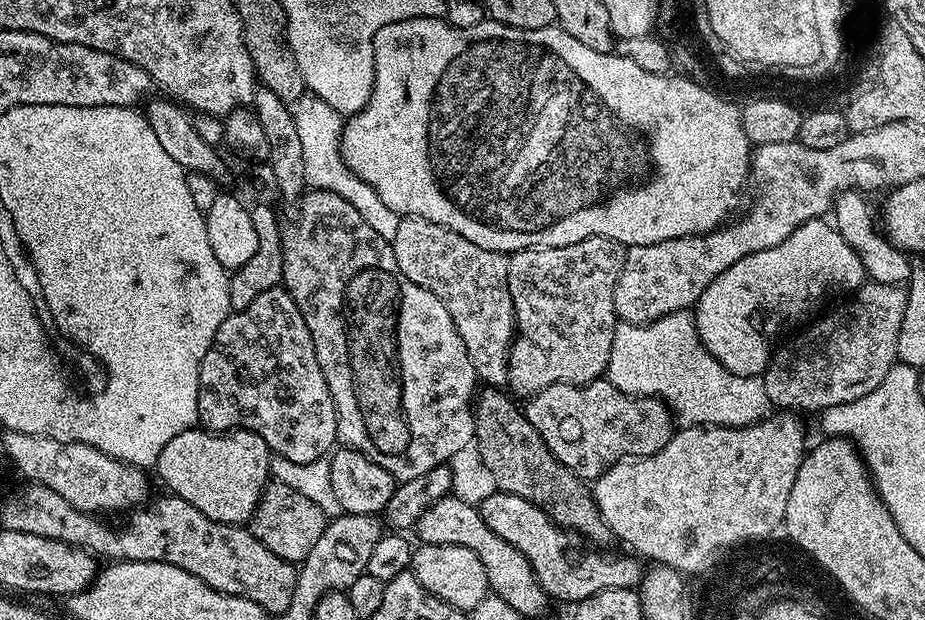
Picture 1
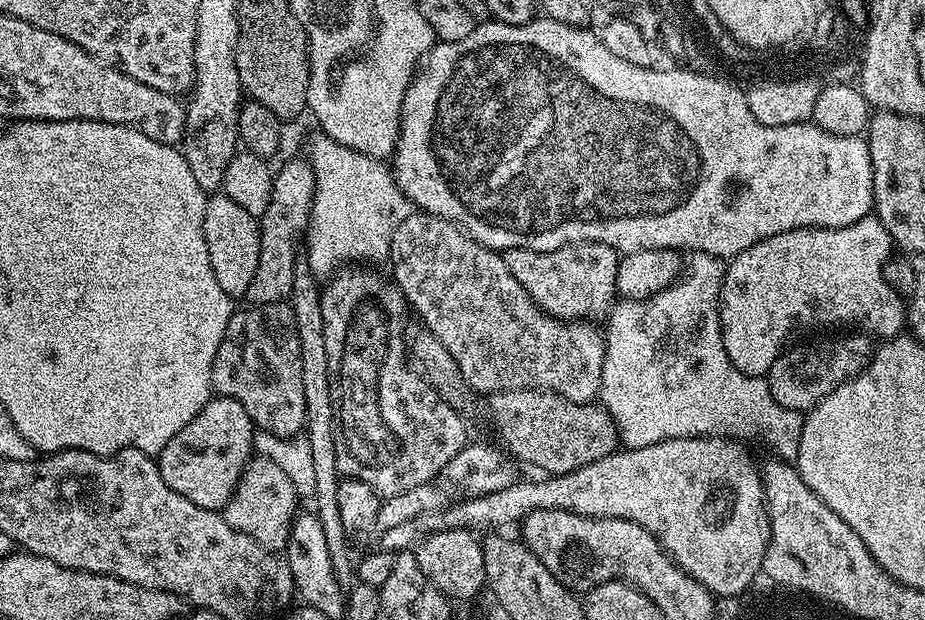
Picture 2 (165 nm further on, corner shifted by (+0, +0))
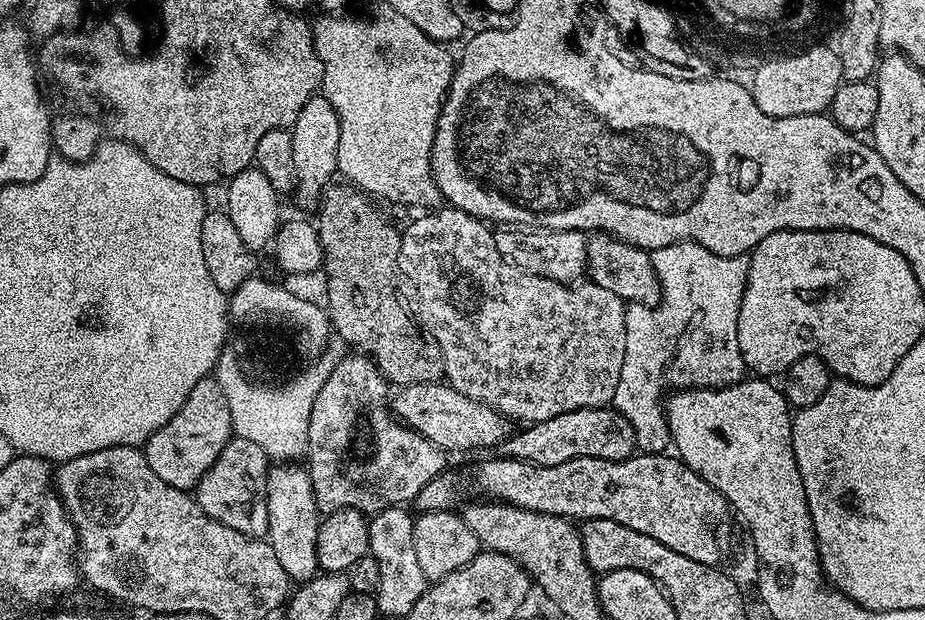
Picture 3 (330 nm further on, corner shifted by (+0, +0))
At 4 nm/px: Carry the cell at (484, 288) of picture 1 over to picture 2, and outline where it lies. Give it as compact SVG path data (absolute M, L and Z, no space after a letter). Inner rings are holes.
M416 210L406 218L406 222L402 222L402 226L398 226L398 230L394 230L392 251L390 253L391 260L391 279L396 287L400 289L400 293L404 295L405 300L408 301L411 311L415 315L416 312L420 315L419 323L423 327L430 329L438 338L438 342L442 342L442 346L446 346L446 350L450 350L450 358L454 358L454 362L458 362L458 366L462 370L462 378L473 393L484 392L483 394L491 394L502 390L538 388L541 392L556 392L570 402L578 402L579 404L593 403L599 397L600 383L602 382L602 362L604 361L604 332L601 329L596 329L597 325L592 322L582 320L565 322L556 320L553 316L548 316L536 305L534 298L530 298L530 294L526 294L526 290L518 282L518 278L514 278L510 274L503 255L497 249L482 246L472 236L469 236L463 228L456 227L448 220L432 216L429 212Z

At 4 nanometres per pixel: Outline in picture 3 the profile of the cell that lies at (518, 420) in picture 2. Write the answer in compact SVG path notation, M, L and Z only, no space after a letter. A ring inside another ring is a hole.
M447 382L405 384L397 392L400 393L397 396L395 393L390 400L392 415L400 423L422 434L422 438L443 448L445 453L452 454L459 448L495 449L514 431L513 421L509 417L474 398L466 398L466 394L454 390Z

